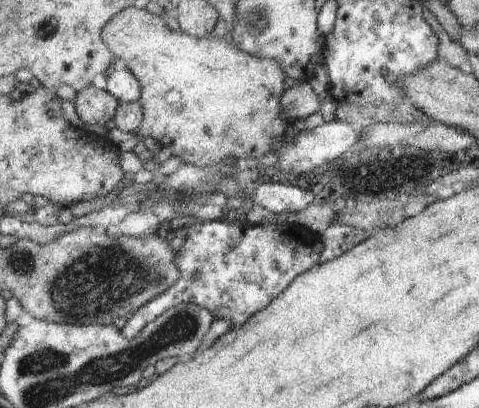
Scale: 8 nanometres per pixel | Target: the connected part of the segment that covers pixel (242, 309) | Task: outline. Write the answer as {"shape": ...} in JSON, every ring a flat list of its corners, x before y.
{"shape":[[223,219,200,222,186,227,185,243,175,262,182,270,181,280,168,293,152,300,121,329,129,340,143,335,151,322,173,307,195,303,213,314,213,318,230,320,230,328,240,327,252,314,263,310,301,273,317,265,321,252,319,236,298,224,260,224,241,226]]}

